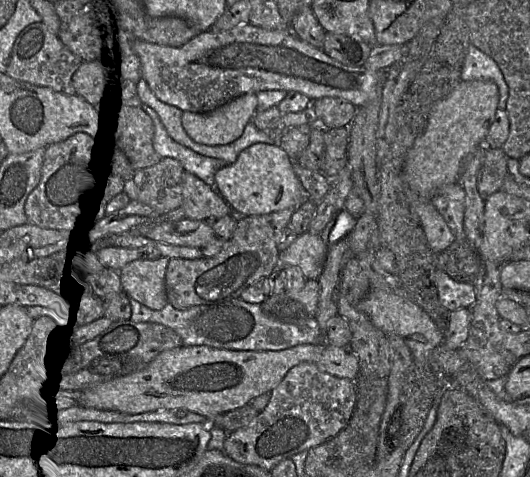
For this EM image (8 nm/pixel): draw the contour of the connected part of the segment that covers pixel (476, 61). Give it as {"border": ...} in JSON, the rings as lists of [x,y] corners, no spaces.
{"border":[[[470,44],[461,72],[461,81],[492,81],[499,90],[499,109],[506,109],[509,86],[498,64],[480,49]]]}

